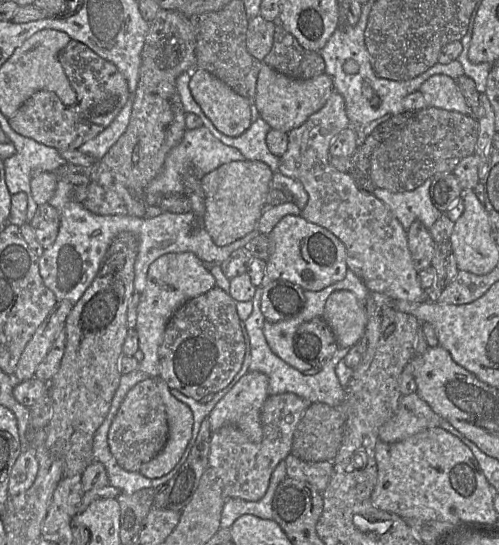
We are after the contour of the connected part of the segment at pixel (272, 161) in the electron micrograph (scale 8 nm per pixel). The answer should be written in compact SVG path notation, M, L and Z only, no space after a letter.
M206 116L201 117L202 126L225 145L238 149L245 160L264 162L273 173L278 172L280 157L273 155L266 144L266 135L271 128L260 116L251 122L243 134L237 137L219 132Z

